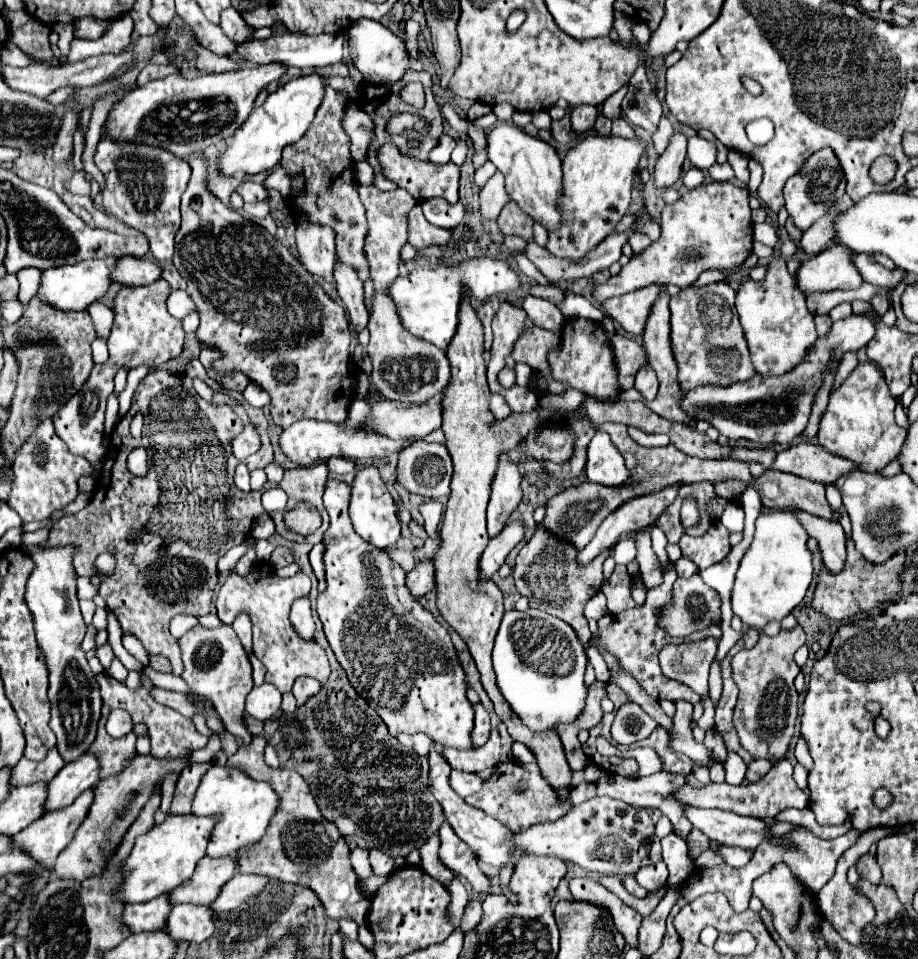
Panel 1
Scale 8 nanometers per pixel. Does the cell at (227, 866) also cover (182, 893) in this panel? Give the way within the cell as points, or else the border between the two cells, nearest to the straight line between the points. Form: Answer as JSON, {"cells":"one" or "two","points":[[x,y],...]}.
{"cells":"one","points":[[207,890]]}

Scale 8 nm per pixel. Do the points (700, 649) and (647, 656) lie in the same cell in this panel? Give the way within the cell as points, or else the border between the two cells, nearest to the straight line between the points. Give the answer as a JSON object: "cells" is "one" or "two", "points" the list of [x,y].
{"cells":"two","points":[[675,642],[666,645],[660,651],[658,657],[660,667],[669,678],[686,684],[687,690],[695,691],[697,694],[700,694],[700,697]]}

